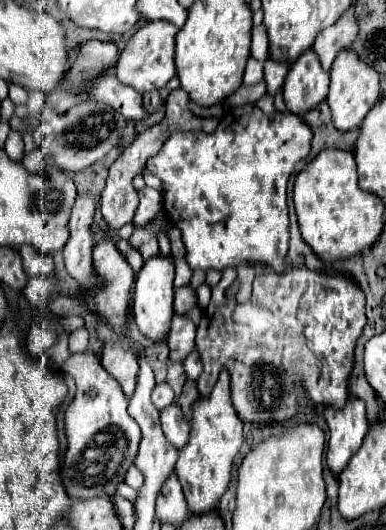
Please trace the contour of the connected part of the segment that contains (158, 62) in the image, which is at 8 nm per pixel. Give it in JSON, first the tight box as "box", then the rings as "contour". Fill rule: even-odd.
{"box":[116,22,178,94],"contour":[[[148,22],[146,26],[142,26],[128,40],[116,64],[116,74],[120,82],[130,84],[140,94],[158,92],[160,88],[164,88],[176,76],[176,62],[174,62],[174,50],[176,50],[174,36],[176,34],[178,34],[178,28],[170,22]]]}

